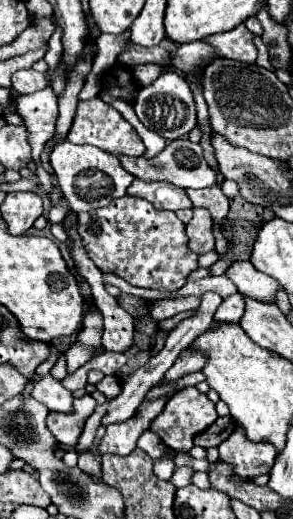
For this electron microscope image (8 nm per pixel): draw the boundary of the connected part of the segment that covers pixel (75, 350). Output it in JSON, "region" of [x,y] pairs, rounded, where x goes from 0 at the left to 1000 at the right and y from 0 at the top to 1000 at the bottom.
{"region":[[[331,592],[304,595],[290,603],[283,634],[263,645],[263,657],[222,676],[229,692],[229,719],[256,719],[276,703],[290,703],[324,680],[352,676],[345,665],[345,642],[352,642],[352,607]]]}

